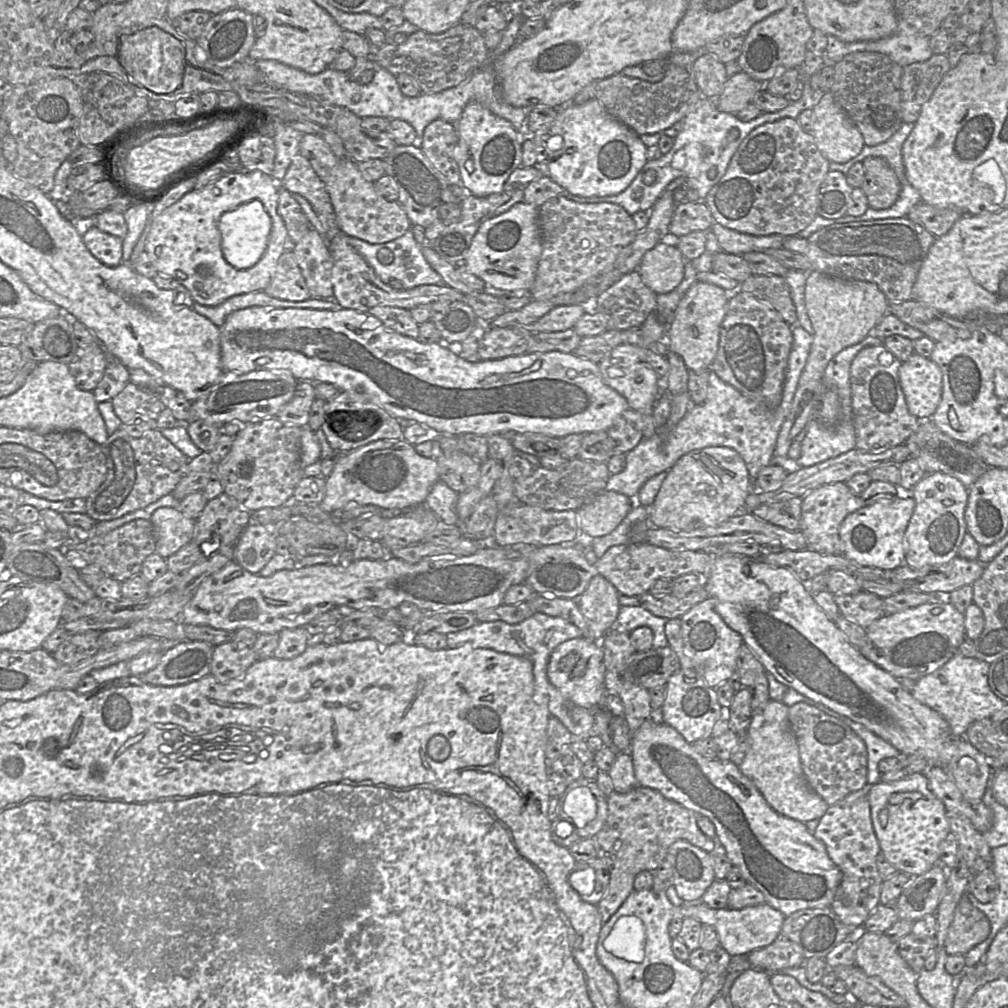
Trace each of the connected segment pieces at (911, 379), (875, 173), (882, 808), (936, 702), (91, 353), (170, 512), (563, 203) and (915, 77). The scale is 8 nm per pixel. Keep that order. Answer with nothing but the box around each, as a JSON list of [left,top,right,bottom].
[[899,353,943,420],[861,157,901,210],[868,773,951,876],[910,651,1007,737],[68,341,107,391],[151,507,195,559],[530,195,638,301],[901,54,951,123]]

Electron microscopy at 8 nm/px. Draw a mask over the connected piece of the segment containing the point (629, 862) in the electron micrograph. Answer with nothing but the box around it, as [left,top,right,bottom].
[595,785,715,925]

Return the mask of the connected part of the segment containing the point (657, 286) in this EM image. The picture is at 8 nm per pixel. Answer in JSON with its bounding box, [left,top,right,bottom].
[638,241,685,294]

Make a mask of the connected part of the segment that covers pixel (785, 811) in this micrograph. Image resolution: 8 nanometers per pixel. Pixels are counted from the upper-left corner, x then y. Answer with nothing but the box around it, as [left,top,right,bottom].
[738,699,829,823]

